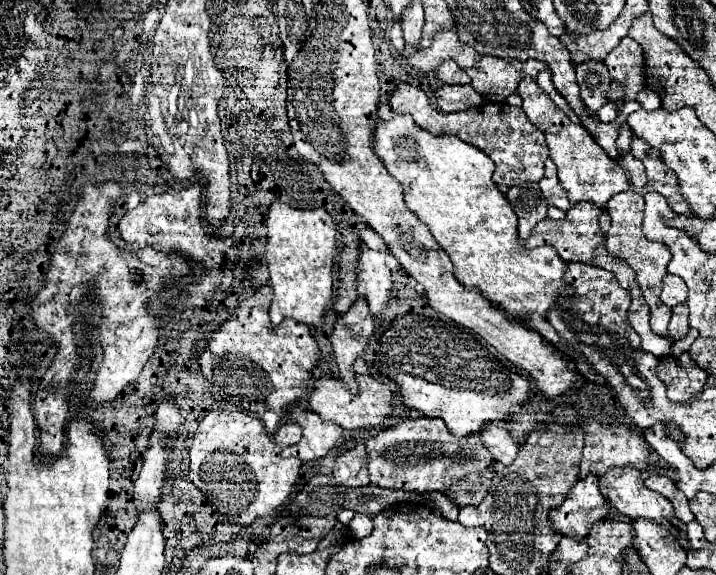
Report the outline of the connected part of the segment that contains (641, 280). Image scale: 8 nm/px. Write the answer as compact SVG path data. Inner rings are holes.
M626 190L626 192L612 196L610 202L606 204L606 210L612 216L612 228L606 234L606 248L608 248L610 254L626 260L632 266L632 270L636 272L636 282L640 284L642 296L646 298L646 302L650 306L650 326L652 326L652 330L660 336L668 336L666 326L670 322L670 308L662 304L660 288L662 288L664 276L668 274L666 266L670 262L670 250L662 242L652 242L644 236L644 232L642 232L644 198L638 190ZM616 214L618 214L618 218L616 218Z

